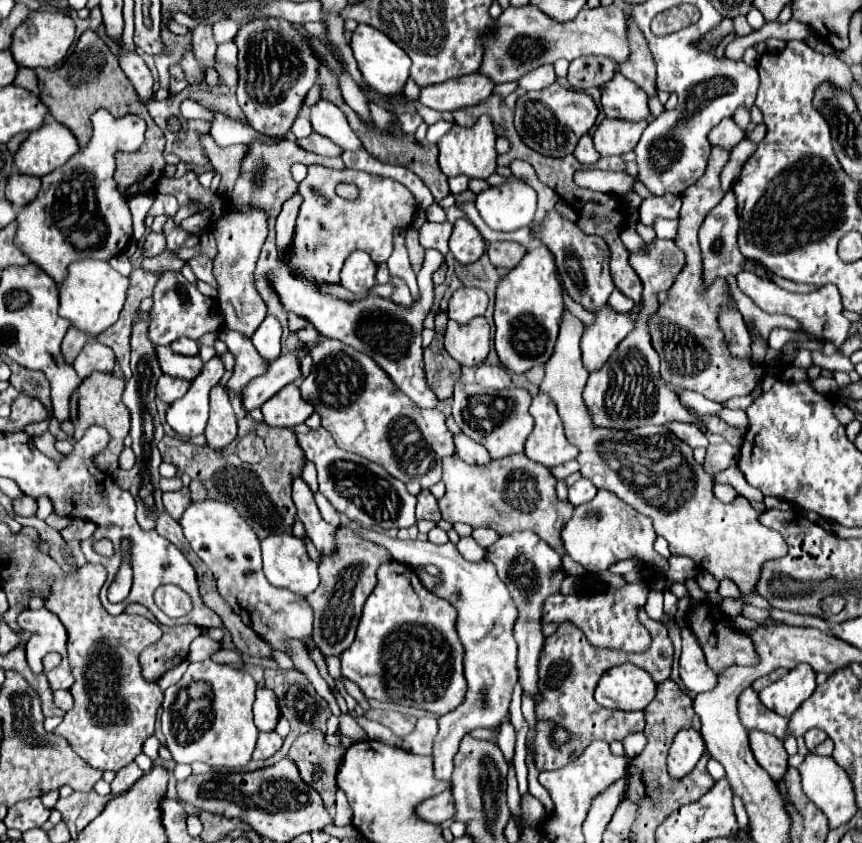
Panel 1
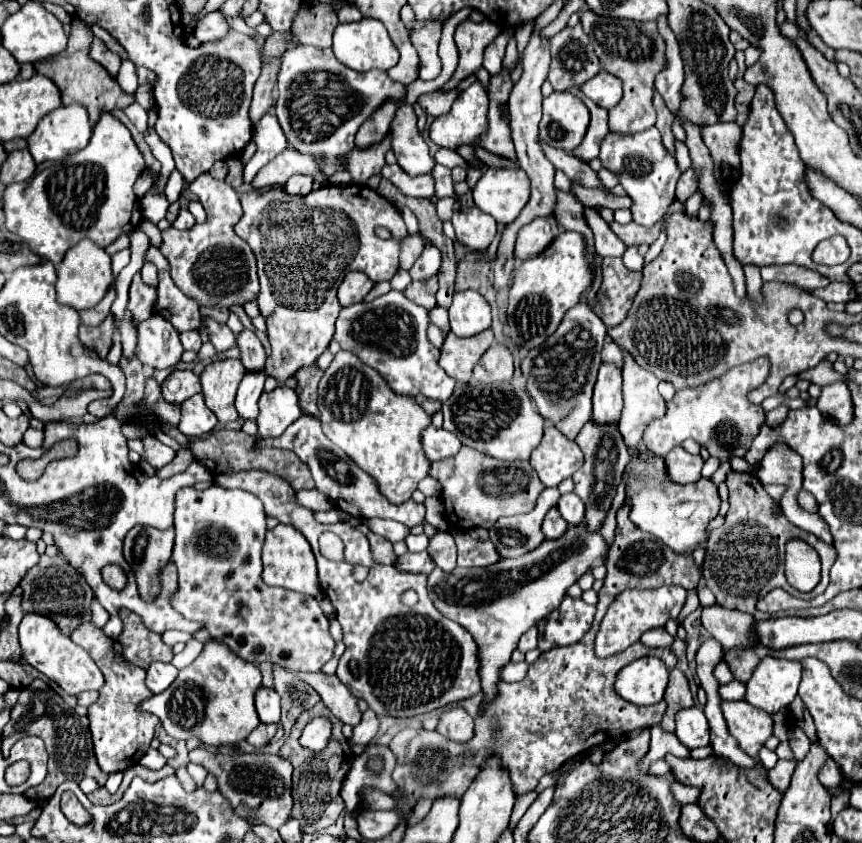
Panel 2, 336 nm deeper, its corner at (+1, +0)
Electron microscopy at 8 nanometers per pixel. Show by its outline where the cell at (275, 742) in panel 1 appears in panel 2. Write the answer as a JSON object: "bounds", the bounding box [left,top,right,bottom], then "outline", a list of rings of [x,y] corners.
{"bounds":[247,723,279,749],"outline":[[[259,723],[259,725],[251,731],[251,735],[247,737],[247,741],[249,741],[253,747],[261,749],[261,747],[265,747],[265,745],[273,739],[273,735],[277,733],[277,729],[279,729],[277,723],[271,723],[271,725],[263,725],[263,723]]]}

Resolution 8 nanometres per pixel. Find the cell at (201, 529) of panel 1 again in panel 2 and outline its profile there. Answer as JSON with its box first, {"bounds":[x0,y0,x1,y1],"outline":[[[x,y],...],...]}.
{"bounds":[171,485,335,671],"outline":[[[211,485],[211,487],[203,489],[203,491],[197,491],[195,487],[183,487],[181,491],[177,491],[177,495],[175,495],[175,547],[173,547],[171,561],[175,563],[177,573],[179,573],[179,591],[173,597],[173,607],[185,619],[203,623],[203,627],[209,631],[211,637],[227,643],[227,647],[235,655],[239,655],[241,659],[245,659],[245,661],[253,661],[253,663],[269,661],[269,663],[275,663],[275,665],[281,665],[281,667],[293,669],[293,671],[321,671],[323,663],[327,663],[333,657],[333,647],[335,647],[335,641],[329,635],[329,621],[327,621],[327,617],[323,615],[319,603],[313,597],[303,595],[303,593],[297,593],[297,591],[269,587],[269,585],[263,583],[261,573],[259,573],[259,567],[261,567],[261,547],[263,547],[265,531],[267,531],[267,525],[265,525],[263,503],[255,495],[251,495],[247,491],[241,491],[241,489],[225,489],[225,487],[219,487],[219,485]]]}

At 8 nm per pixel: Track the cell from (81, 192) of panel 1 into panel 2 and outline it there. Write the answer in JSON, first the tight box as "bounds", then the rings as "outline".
{"bounds":[5,113,145,265],"outline":[[[103,113],[85,149],[49,165],[49,169],[41,169],[27,183],[11,183],[5,187],[5,227],[25,239],[33,253],[53,265],[59,265],[65,251],[85,237],[99,247],[107,247],[121,233],[133,231],[143,219],[133,193],[133,183],[143,169],[145,161],[129,129],[111,113]]]}

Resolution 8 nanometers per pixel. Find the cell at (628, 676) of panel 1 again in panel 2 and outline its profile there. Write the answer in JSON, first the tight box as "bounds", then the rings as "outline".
{"bounds":[615,657,667,705],"outline":[[[643,657],[619,671],[615,691],[633,705],[653,705],[663,699],[667,681],[667,665],[657,657]]]}

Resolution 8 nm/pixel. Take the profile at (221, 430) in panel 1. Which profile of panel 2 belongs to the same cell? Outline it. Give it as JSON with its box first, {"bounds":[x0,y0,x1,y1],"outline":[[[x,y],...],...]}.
{"bounds":[201,359,245,423],"outline":[[[241,359],[213,361],[201,373],[205,403],[217,415],[219,423],[229,423],[239,417],[233,401],[243,375],[245,375],[245,367]]]}

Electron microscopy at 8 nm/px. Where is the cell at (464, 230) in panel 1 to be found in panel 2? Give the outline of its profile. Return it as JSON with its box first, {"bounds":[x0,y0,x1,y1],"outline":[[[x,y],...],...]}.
{"bounds":[451,205,495,251],"outline":[[[475,205],[455,211],[451,223],[455,227],[457,241],[471,247],[473,251],[487,249],[495,237],[495,219]]]}

